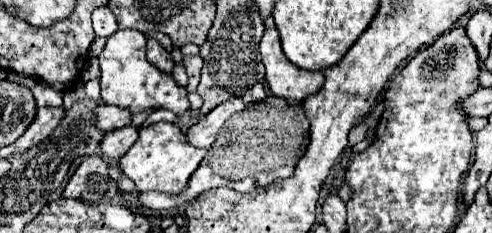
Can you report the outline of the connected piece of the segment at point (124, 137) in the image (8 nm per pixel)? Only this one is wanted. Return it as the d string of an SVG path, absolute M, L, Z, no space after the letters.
M127 125L127 127L119 127L111 133L105 133L105 137L101 139L101 153L107 157L107 159L121 159L129 149L131 145L137 141L137 129Z

